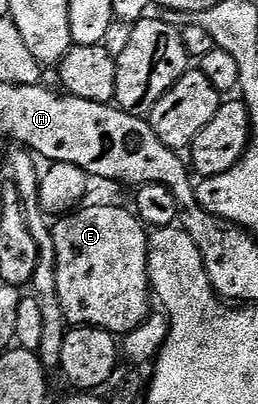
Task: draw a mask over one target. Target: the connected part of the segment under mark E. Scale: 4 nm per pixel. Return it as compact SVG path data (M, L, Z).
M110 204L87 206L63 215L52 228L58 300L66 320L73 327L96 326L113 336L123 336L143 324L153 309L151 306L154 306L154 295L148 280L149 231L129 207Z

